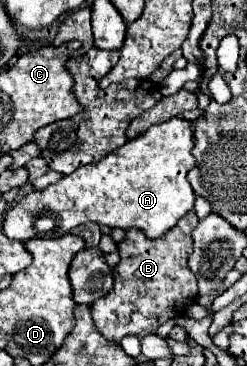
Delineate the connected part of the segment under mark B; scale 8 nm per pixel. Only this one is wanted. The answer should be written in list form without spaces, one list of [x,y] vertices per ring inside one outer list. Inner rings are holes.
[[[189,211],[159,239],[147,239],[137,229],[127,231],[125,239],[117,245],[121,261],[115,267],[113,289],[107,293],[107,297],[101,297],[101,301],[91,305],[93,323],[105,339],[119,343],[125,335],[145,337],[155,333],[159,325],[181,317],[185,309],[197,301],[197,281],[193,271],[187,267],[191,253],[191,231],[197,223],[199,219],[195,211]]]

